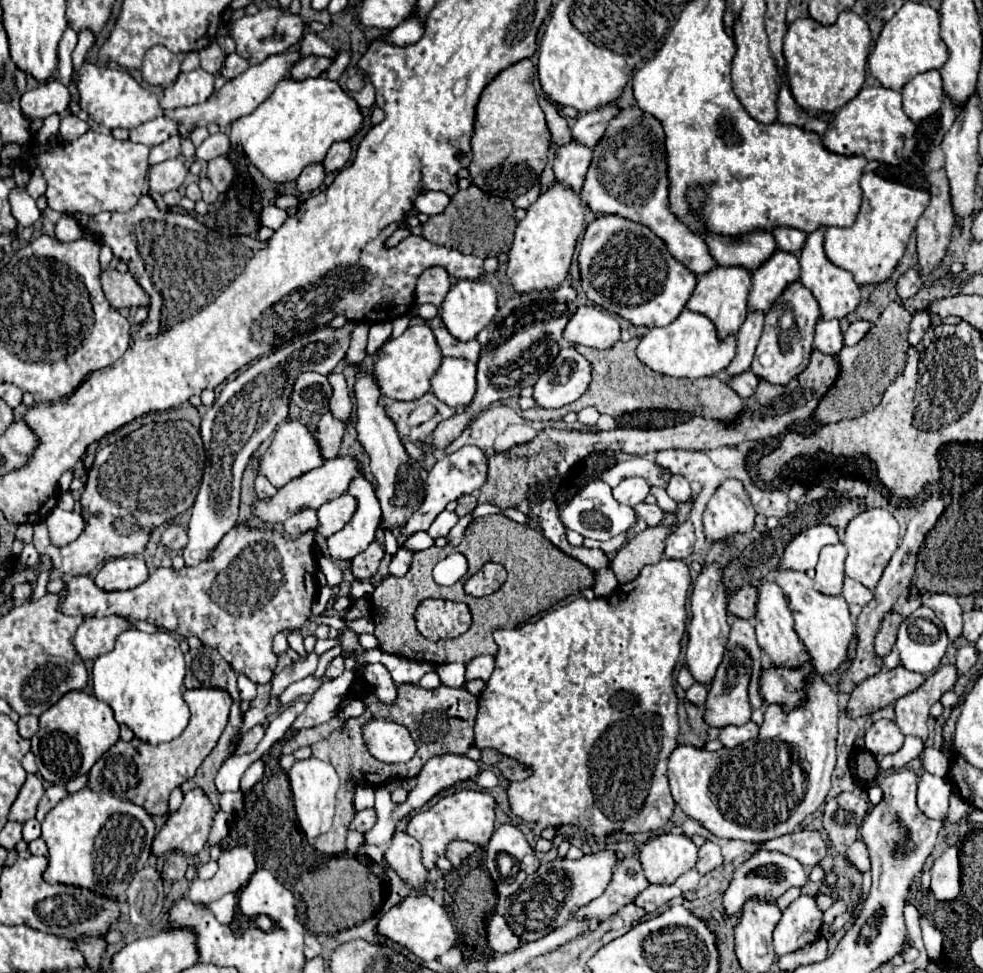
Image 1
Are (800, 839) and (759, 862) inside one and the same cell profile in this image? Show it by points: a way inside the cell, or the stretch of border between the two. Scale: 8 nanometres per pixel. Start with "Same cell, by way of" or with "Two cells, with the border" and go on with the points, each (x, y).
Two cells, with the border (759, 851), (782, 852), (787, 856), (791, 856), (791, 858), (795, 858), (795, 860), (798, 860), (804, 867), (807, 868), (807, 870), (809, 870)

